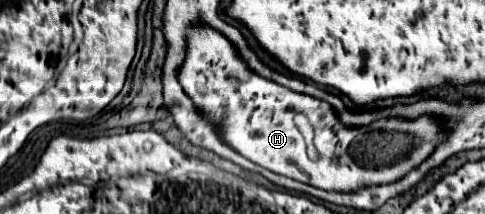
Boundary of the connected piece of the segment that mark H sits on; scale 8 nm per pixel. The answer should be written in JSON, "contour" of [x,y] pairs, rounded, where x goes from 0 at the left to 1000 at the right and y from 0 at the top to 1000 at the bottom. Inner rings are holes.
{"contour":[[[421,117],[388,136],[388,257],[371,322],[371,388],[408,509],[454,593],[466,668],[491,715],[565,808],[672,893],[734,893],[759,864],[808,855],[862,780],[911,650],[907,575],[882,537],[854,565],[808,547],[775,565],[763,593],[718,603],[672,472],[606,435],[520,341],[495,285],[474,192]],[[610,537],[635,547],[647,603],[639,668],[623,640]],[[639,687],[652,706],[652,734],[639,724]]]}

